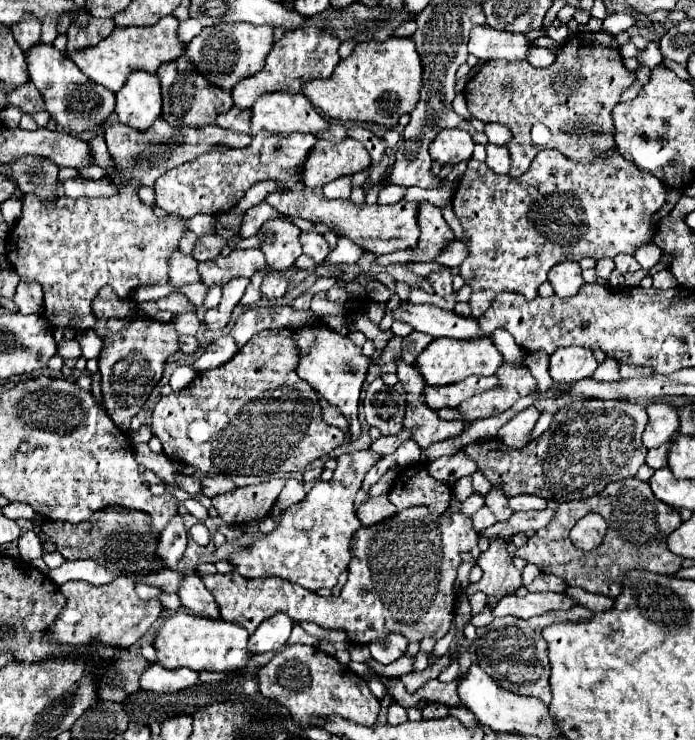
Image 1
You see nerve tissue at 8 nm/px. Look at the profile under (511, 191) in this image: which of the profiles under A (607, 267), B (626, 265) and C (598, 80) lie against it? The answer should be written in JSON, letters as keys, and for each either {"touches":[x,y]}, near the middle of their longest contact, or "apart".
{"A":{"touches":[605,257]},"B":{"touches":[623,253]},"C":{"touches":[562,155]}}

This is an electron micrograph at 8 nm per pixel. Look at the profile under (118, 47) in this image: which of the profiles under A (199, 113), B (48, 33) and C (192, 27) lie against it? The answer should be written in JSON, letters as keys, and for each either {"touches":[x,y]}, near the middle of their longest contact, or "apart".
{"A":{"touches":[169,61]},"B":"apart","C":{"touches":[179,36]}}

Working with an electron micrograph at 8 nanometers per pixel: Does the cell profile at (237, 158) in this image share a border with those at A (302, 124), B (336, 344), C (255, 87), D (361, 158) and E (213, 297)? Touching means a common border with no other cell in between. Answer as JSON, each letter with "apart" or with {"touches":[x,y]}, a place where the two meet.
{"A":{"touches":[285,133]},"B":"apart","C":"apart","D":{"touches":[304,163]},"E":"apart"}

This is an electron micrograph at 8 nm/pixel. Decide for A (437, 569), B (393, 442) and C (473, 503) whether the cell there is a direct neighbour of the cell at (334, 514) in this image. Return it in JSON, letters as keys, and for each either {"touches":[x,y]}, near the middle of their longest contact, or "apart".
{"A":{"touches":[278,577]},"B":{"touches":[377,452]},"C":"apart"}

